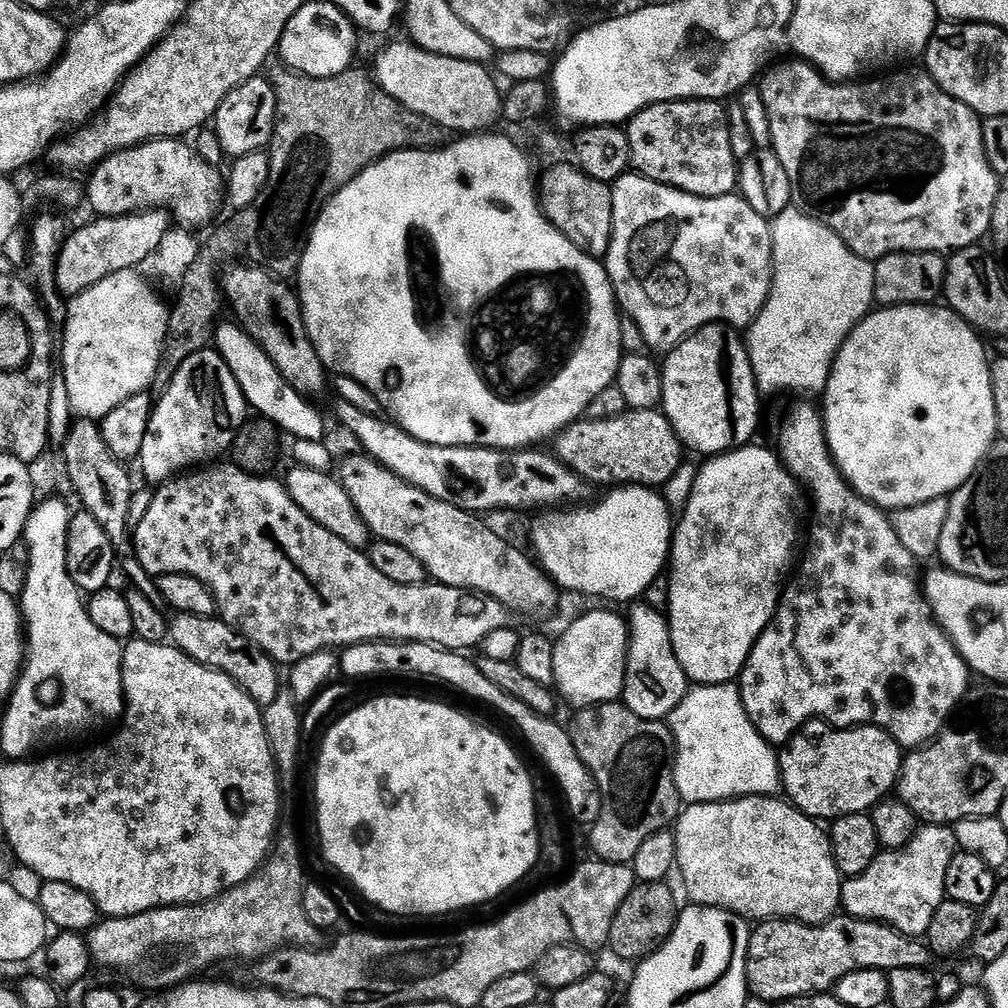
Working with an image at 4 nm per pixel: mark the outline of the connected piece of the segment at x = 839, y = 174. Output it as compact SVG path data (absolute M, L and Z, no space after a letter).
M788 58L776 62L763 73L758 87L762 94L762 102L766 102L766 114L770 114L770 145L778 162L786 166L786 174L790 174L793 189L805 200L807 211L821 220L854 254L864 260L877 261L891 252L938 252L951 253L957 248L971 248L981 243L980 239L987 237L992 231L992 215L994 202L1002 187L1001 177L986 162L986 150L982 150L982 120L976 113L970 111L965 104L958 102L926 70L920 72L896 72L884 74L881 80L864 78L859 82L837 82L829 80L808 61L799 58Z

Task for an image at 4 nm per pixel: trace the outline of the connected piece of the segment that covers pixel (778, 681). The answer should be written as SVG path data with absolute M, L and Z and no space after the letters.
M796 404L784 416L784 421L780 424L780 429L776 432L775 451L778 453L780 461L784 463L788 473L796 480L797 485L802 486L812 495L812 534L810 540L812 545L808 548L808 553L804 556L804 561L800 564L800 573L791 580L783 589L776 611L772 614L772 621L765 628L758 638L758 642L752 647L752 652L748 655L748 661L744 663L738 677L739 693L742 706L749 716L750 722L757 728L758 734L762 736L766 743L771 746L783 746L805 727L807 720L812 720L815 716L825 716L832 726L875 726L889 732L901 749L911 750L919 748L935 739L941 730L947 725L949 716L956 711L961 700L970 687L970 669L968 663L961 658L960 652L952 645L952 640L944 631L939 620L932 615L932 609L928 607L921 589L912 581L912 564L914 558L902 542L898 542L898 536L894 534L894 528L889 513L876 504L871 504L865 496L860 496L848 485L840 473L840 467L832 459L832 452L826 442L824 433L824 418L819 407L812 404Z

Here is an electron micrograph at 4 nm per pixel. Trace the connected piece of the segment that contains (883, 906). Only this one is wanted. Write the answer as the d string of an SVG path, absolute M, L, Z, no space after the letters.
M943 824L917 827L901 848L881 851L870 868L857 876L847 877L840 886L840 902L849 916L889 924L894 930L913 938L927 937L934 910L942 906L946 886L946 866L958 850L956 834Z

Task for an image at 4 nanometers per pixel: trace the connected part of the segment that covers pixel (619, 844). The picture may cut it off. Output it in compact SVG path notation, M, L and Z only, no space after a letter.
M622 702L595 704L593 708L581 708L575 713L570 735L578 758L587 766L588 773L594 778L596 789L600 791L602 806L596 815L596 821L590 825L592 832L588 840L592 843L595 859L611 864L631 865L634 854L638 854L642 842L655 832L661 831L668 819L677 815L678 797L675 786L675 766L673 759L677 753L675 738L664 720L638 718Z

